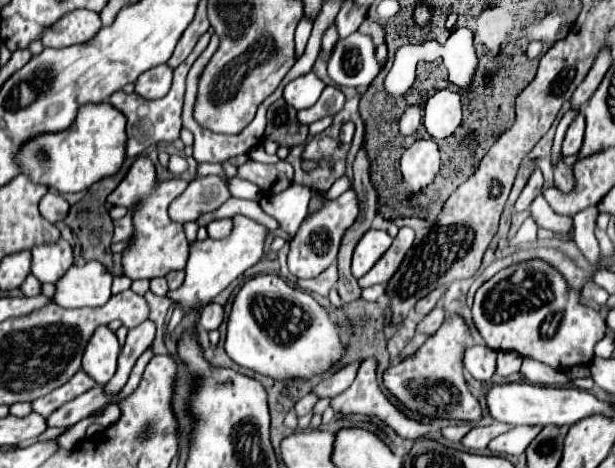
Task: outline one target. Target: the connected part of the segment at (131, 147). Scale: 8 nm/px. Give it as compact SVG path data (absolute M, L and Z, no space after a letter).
M204 33L194 51L188 55L188 59L178 65L174 69L174 83L172 83L172 89L168 91L166 97L162 99L154 99L154 101L146 101L144 97L138 97L136 93L124 93L124 91L116 91L112 97L110 97L110 103L120 109L126 119L128 119L128 127L126 127L126 133L128 133L128 147L126 147L126 153L128 157L136 157L140 155L142 151L146 151L150 145L156 145L156 143L174 143L176 139L180 139L180 129L182 129L182 119L180 119L180 109L182 109L182 99L184 99L184 81L186 81L186 73L188 69L192 67L192 63L196 61L196 57L206 49L210 41L210 35Z

